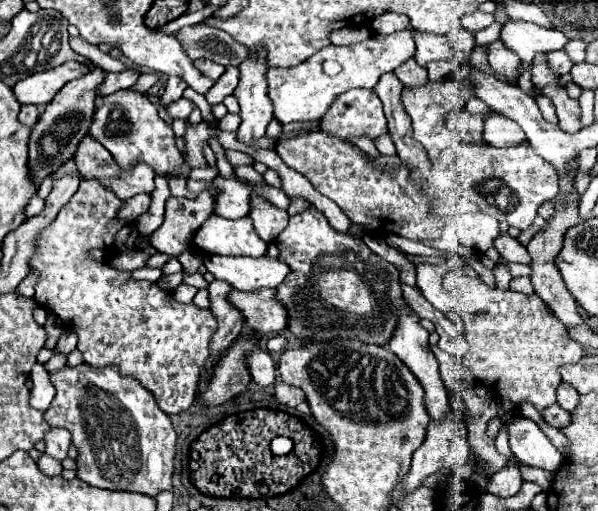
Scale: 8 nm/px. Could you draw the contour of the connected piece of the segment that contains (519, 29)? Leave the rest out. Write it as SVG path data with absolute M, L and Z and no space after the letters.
M507 20L501 28L499 42L511 50L513 54L519 56L523 64L523 76L519 76L517 84L523 92L531 92L533 82L531 82L531 64L537 54L551 52L551 50L561 50L567 44L567 38L553 28L543 28L531 22L523 20Z

